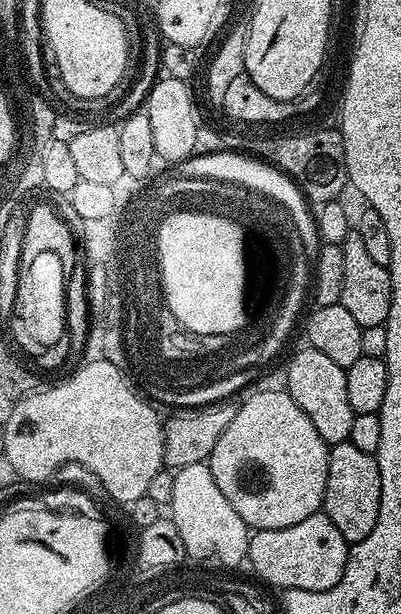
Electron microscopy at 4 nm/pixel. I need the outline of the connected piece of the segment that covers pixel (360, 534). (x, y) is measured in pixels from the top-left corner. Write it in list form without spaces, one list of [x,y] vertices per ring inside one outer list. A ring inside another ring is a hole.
[[[349,440],[330,446],[327,454],[327,482],[322,512],[341,531],[348,543],[365,539],[377,523],[381,507],[381,471],[374,453],[360,451]]]

